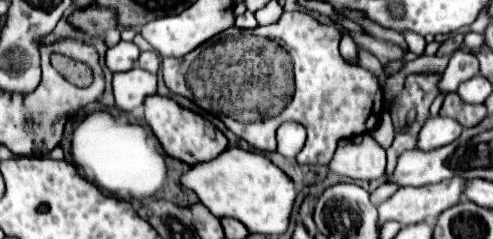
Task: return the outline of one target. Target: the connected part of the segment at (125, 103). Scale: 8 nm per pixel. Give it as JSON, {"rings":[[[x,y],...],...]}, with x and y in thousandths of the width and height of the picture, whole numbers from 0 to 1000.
{"rings":[[[272,280],[256,305],[231,305],[231,406],[247,464],[272,464],[292,439],[292,406],[320,389],[320,314]]]}

